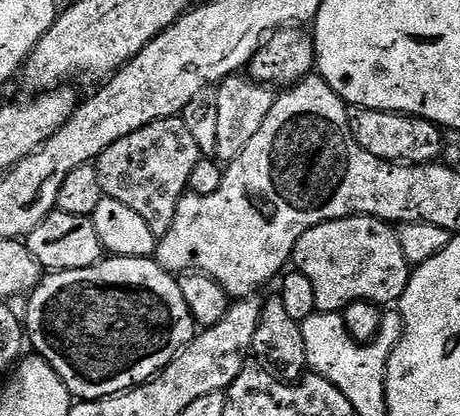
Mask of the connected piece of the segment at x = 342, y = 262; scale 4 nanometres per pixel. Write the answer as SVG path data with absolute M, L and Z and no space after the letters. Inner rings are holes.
M375 215L329 219L308 229L296 241L292 263L312 281L318 310L339 313L354 302L397 304L412 274L412 264L404 257L397 230Z

